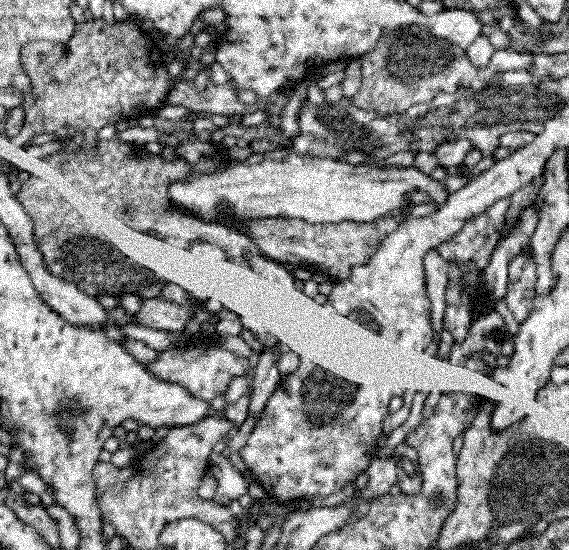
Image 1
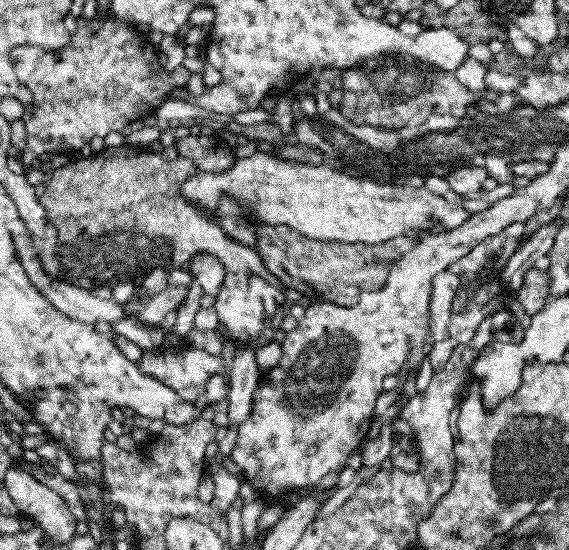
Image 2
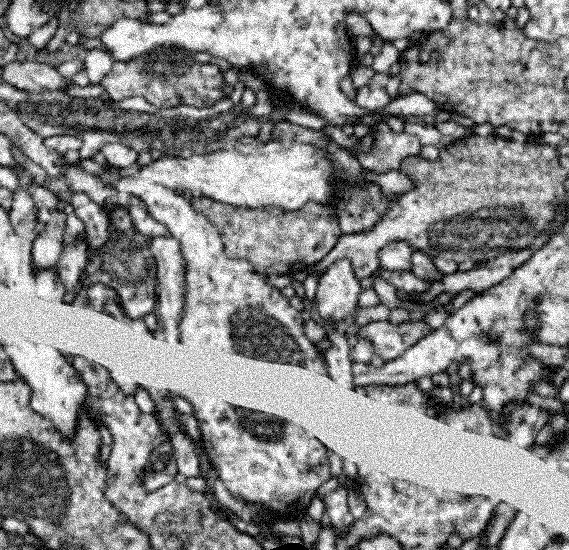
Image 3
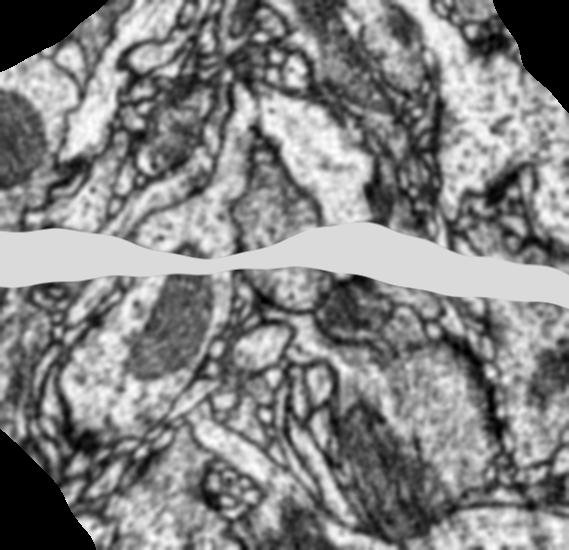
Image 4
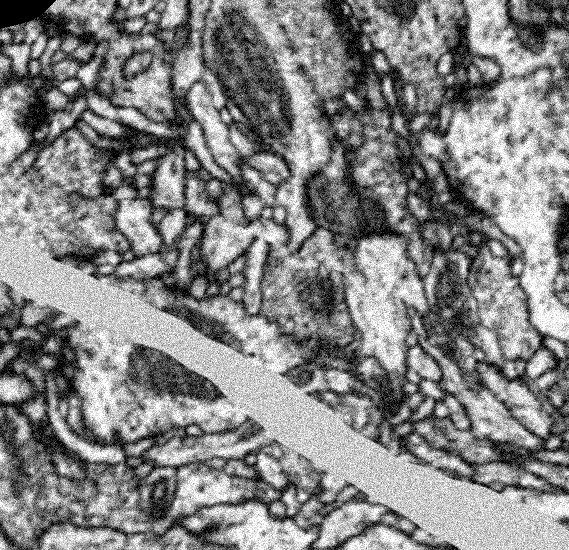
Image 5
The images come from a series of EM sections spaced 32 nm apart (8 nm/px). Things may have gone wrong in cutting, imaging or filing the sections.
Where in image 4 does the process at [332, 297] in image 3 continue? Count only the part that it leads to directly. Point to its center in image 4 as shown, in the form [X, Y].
[258, 349]

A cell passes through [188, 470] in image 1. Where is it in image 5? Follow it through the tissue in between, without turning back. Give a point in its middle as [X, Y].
[38, 212]

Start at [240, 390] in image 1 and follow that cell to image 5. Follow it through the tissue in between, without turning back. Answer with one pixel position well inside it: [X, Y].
[172, 224]

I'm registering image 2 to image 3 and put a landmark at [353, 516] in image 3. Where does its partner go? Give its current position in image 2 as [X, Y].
[208, 500]

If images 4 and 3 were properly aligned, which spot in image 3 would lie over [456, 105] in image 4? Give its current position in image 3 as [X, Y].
[258, 53]

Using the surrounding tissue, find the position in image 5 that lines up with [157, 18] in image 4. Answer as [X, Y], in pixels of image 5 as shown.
[376, 544]

